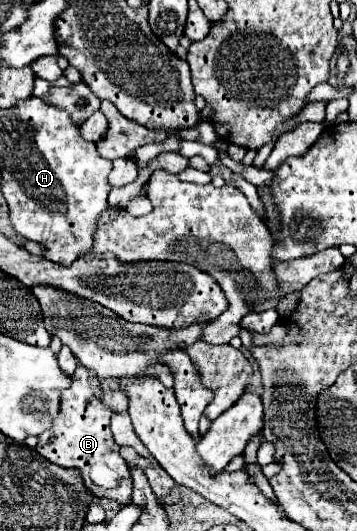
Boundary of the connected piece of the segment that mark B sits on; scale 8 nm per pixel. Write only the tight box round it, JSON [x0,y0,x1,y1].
[37,365,131,505]

